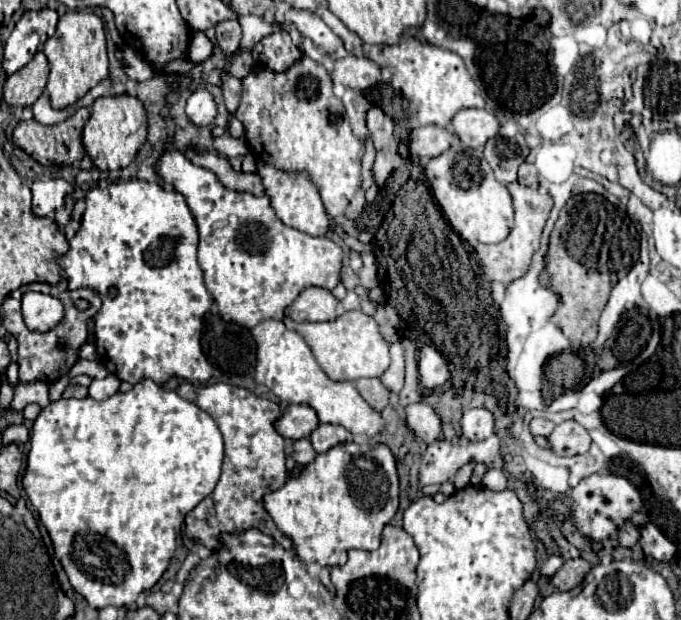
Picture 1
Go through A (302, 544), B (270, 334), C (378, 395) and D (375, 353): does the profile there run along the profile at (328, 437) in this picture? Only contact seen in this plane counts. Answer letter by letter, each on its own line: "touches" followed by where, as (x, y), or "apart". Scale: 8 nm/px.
A: touches (334, 446)
B: touches (339, 425)
C: apart
D: apart

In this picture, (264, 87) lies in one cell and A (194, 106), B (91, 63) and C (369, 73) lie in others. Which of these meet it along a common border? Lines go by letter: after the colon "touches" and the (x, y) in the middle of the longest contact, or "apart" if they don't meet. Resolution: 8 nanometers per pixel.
A: apart
B: apart
C: touches (332, 81)

